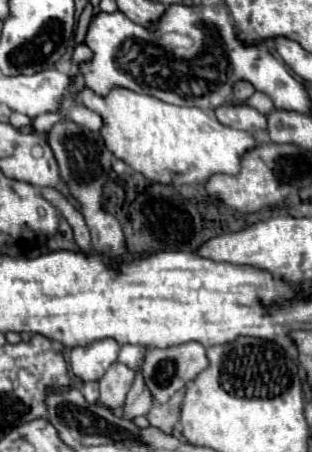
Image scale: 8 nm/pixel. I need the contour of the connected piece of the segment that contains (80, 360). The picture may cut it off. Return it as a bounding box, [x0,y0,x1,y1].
[70,339,118,381]

